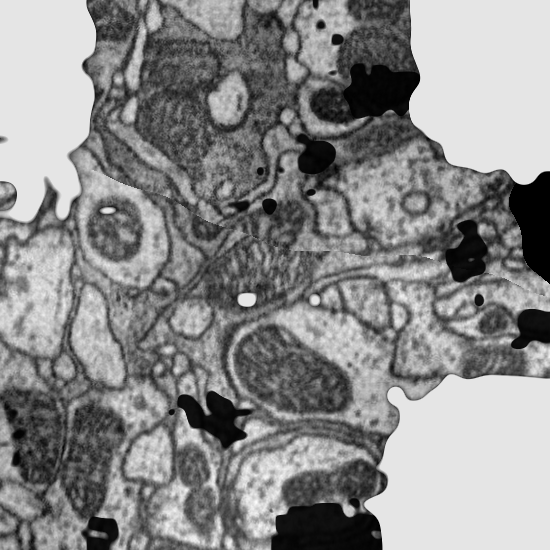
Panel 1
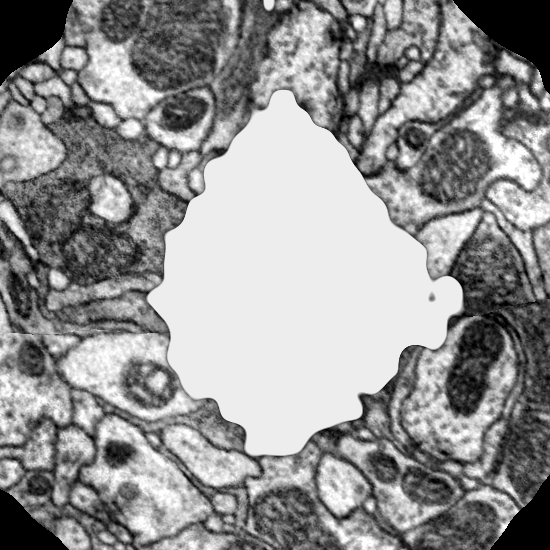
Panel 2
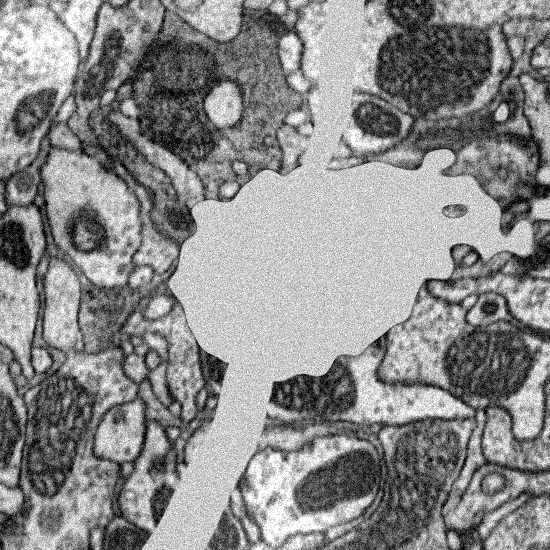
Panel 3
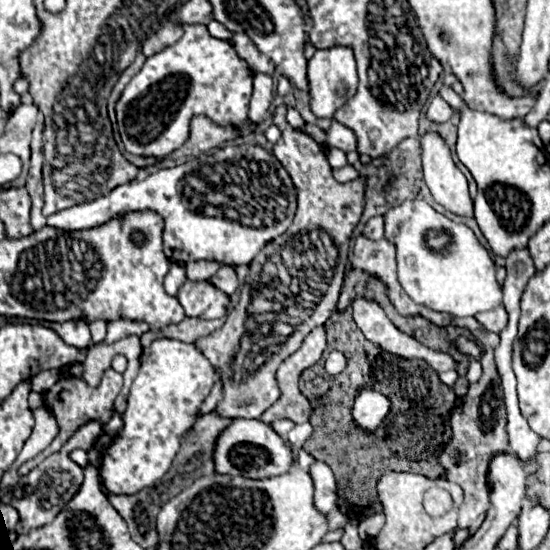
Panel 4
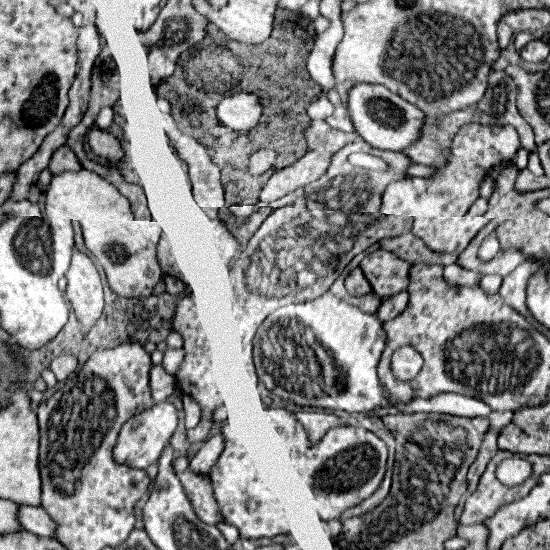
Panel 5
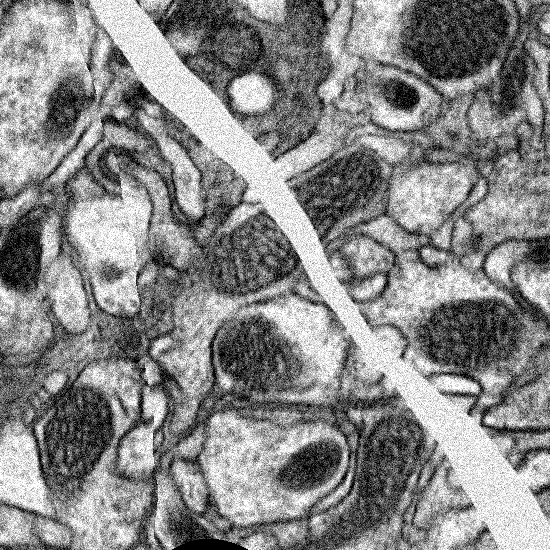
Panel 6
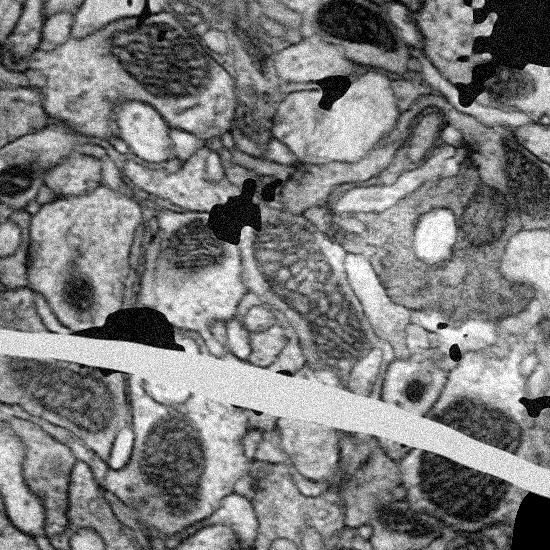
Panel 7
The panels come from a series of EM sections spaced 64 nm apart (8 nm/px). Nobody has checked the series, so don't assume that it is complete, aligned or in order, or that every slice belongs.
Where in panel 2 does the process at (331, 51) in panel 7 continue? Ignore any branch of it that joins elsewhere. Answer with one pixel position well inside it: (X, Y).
(216, 468)

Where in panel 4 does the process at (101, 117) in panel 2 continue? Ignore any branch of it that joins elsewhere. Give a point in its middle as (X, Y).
(324, 499)

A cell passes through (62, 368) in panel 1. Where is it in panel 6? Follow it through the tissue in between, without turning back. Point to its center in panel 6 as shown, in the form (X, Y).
(56, 381)

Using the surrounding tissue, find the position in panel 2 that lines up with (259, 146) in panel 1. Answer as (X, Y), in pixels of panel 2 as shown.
(164, 201)

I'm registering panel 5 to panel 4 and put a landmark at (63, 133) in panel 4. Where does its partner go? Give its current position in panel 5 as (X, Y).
(442, 484)

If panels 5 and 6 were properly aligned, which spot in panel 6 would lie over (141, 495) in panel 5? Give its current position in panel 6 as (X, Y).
(140, 509)

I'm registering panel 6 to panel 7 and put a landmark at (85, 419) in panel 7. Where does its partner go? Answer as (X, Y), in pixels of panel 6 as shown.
(410, 445)

